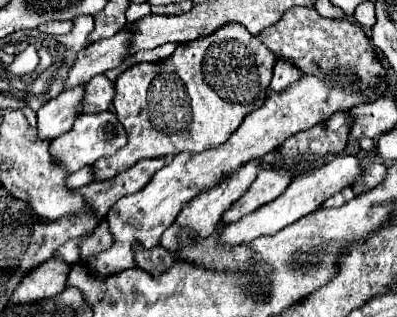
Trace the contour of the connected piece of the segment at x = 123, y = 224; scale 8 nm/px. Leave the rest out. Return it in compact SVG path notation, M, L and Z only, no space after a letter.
M303 76L297 84L291 84L287 90L271 92L261 108L245 116L241 128L237 128L237 132L233 132L233 136L229 136L225 144L209 148L209 152L181 152L173 156L169 164L165 164L159 172L153 174L153 180L149 180L149 184L141 188L141 192L123 196L117 204L113 204L105 218L109 220L109 230L113 232L113 240L117 240L117 244L113 244L109 252L101 252L97 260L79 258L79 264L83 264L89 270L89 274L97 278L107 278L127 268L133 268L133 240L137 240L137 244L141 244L143 248L153 248L159 242L163 230L167 230L175 222L181 208L189 204L195 196L217 186L225 176L237 172L237 168L245 166L249 160L257 160L273 152L291 134L307 130L317 122L325 122L331 114L345 112L363 102L367 102L365 96L353 94L341 88L339 84L333 84L333 80L329 78L319 80L317 76Z

